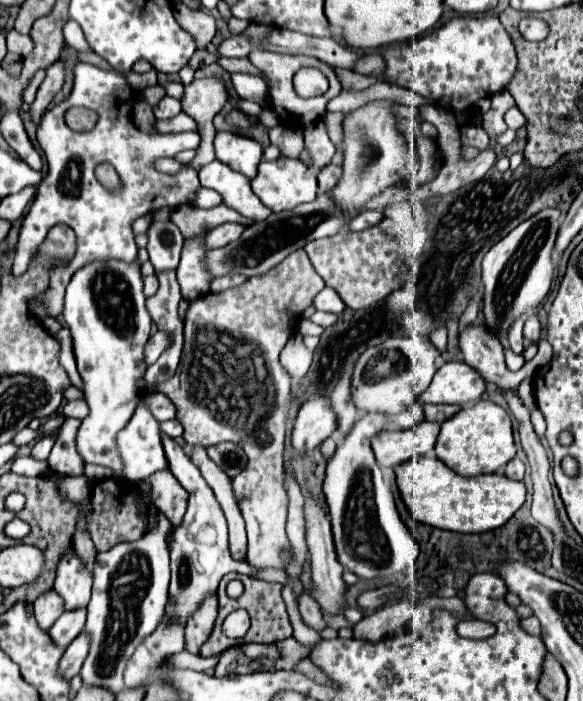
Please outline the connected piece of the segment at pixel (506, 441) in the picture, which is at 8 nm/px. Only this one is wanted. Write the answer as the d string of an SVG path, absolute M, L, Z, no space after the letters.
M479 400L471 408L461 408L461 412L441 424L435 454L445 466L449 466L459 476L469 478L499 472L509 460L515 458L515 442L507 410L489 400Z

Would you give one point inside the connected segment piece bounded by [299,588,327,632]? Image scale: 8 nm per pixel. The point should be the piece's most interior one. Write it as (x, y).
(309, 607)

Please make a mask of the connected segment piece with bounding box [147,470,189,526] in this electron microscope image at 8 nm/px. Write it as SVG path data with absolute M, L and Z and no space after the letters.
M169 470L155 472L147 480L153 484L151 496L155 506L167 516L167 520L173 526L179 526L187 510L187 490L175 480L175 476Z

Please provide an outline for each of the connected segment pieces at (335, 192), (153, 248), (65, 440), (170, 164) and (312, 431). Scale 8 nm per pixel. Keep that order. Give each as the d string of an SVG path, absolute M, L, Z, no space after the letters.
M373 100L349 112L343 120L343 174L337 186L329 192L331 200L335 200L335 206L343 214L359 212L371 198L381 194L385 188L403 182L417 168L415 144L405 144L401 140L393 106L395 102L391 100Z
M153 220L147 230L147 252L157 272L177 268L183 236L171 220Z
M66 418L59 430L59 438L55 442L47 459L49 468L59 474L67 476L81 476L85 468L85 460L75 450L75 438L81 421L75 418Z
M159 158L155 162L155 168L163 174L177 174L181 170L181 164L177 164L177 160L173 160L173 158Z
M323 396L309 398L301 408L293 426L291 446L305 456L307 452L321 446L337 428L337 418L329 406L329 400Z

